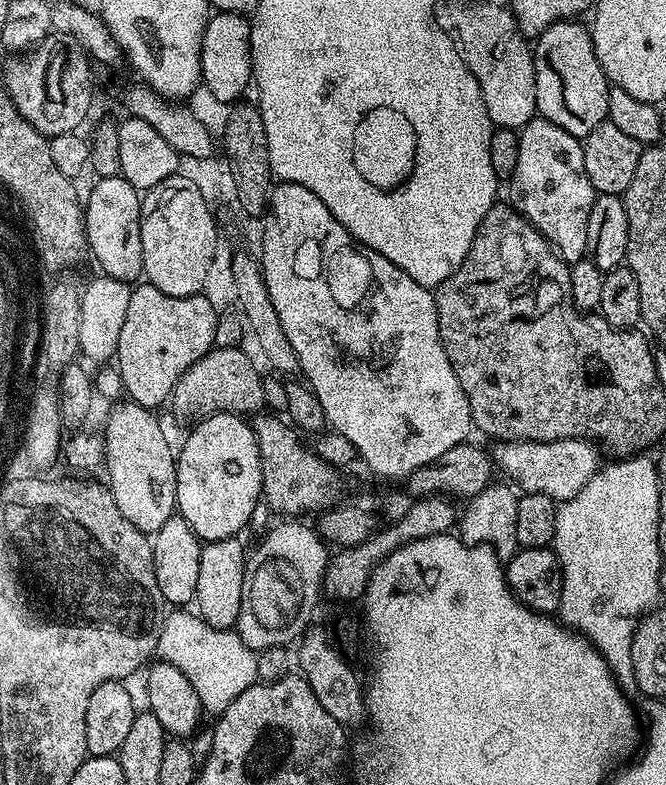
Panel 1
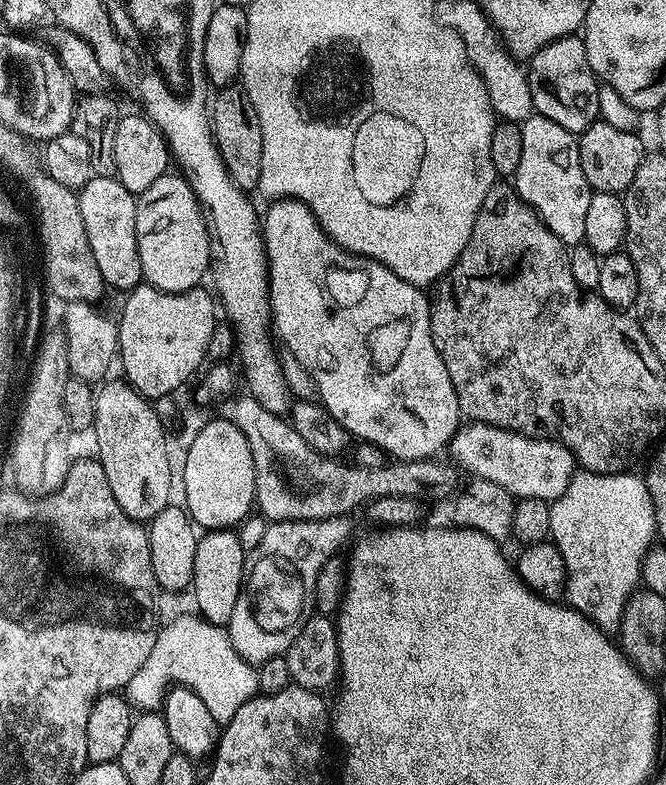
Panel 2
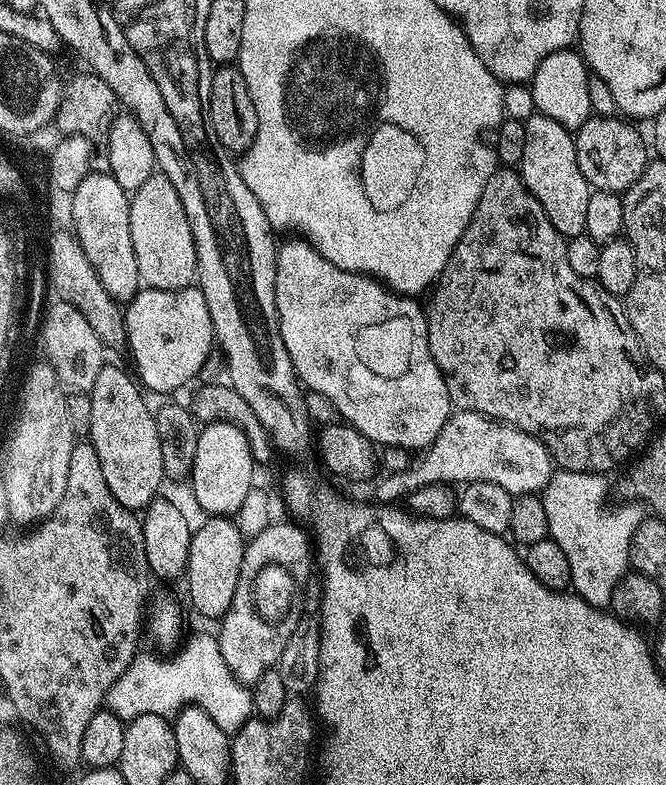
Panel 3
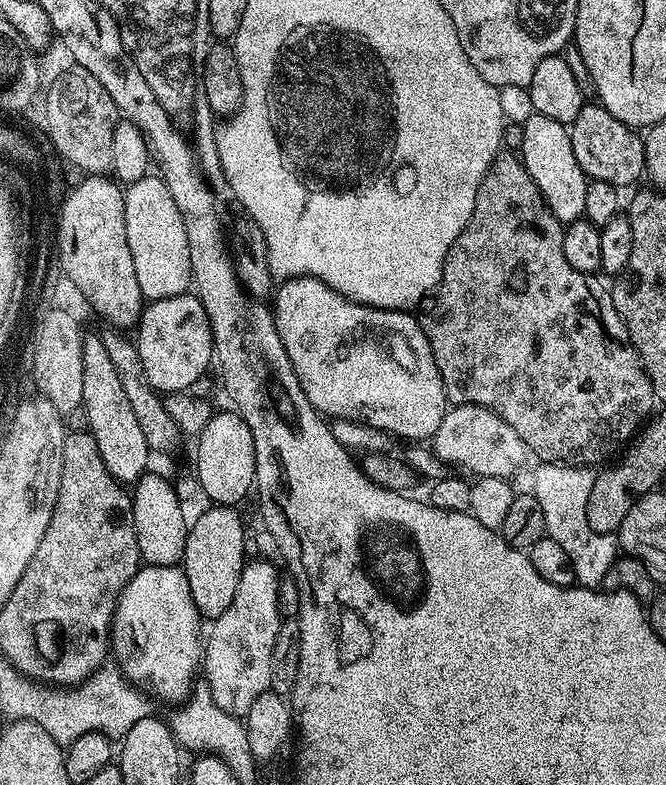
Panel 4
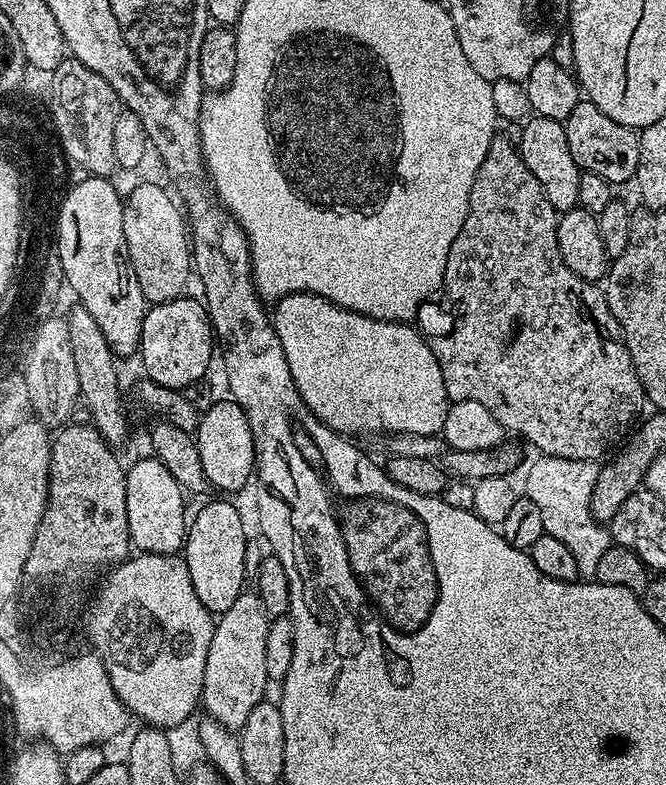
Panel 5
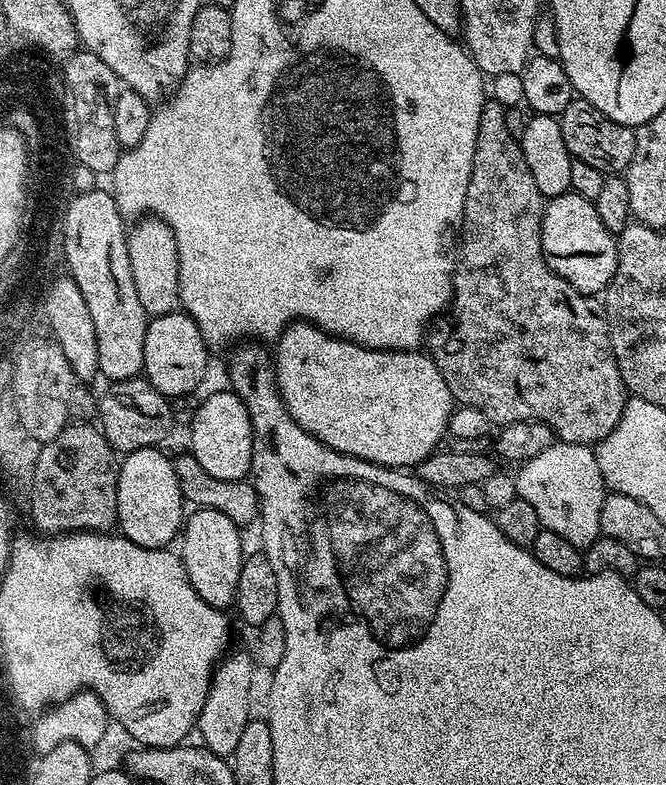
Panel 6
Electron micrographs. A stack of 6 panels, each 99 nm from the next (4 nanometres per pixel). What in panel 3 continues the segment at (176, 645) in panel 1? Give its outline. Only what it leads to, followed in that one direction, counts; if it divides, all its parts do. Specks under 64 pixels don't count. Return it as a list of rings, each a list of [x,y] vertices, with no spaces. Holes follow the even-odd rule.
[[[215,635],[192,636],[188,640],[188,645],[182,648],[179,649],[180,657],[173,664],[159,664],[152,656],[137,654],[130,662],[130,666],[126,666],[126,670],[106,693],[107,711],[114,713],[119,720],[127,722],[142,714],[158,714],[165,718],[172,718],[186,706],[195,706],[210,714],[210,718],[214,718],[214,722],[218,722],[218,726],[224,732],[229,734],[239,732],[245,722],[253,719],[252,693],[234,678],[232,671],[226,666],[219,639]]]

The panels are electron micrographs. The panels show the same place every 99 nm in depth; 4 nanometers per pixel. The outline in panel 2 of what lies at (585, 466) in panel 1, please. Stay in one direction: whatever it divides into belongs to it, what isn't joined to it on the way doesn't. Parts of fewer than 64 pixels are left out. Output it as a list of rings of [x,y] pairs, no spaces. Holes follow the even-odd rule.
[[[465,423],[452,436],[450,453],[469,477],[495,482],[513,498],[554,501],[564,493],[574,475],[574,461],[568,449],[554,440],[539,440],[489,424]]]

